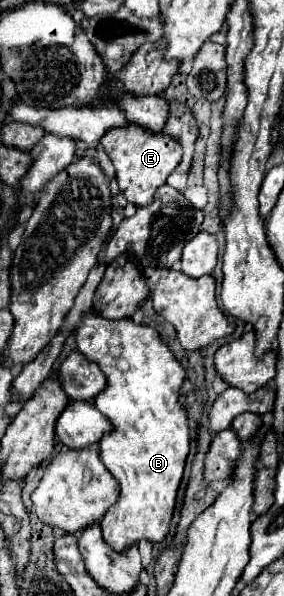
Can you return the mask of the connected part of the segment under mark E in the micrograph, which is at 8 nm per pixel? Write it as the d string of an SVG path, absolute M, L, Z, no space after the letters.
M138 125L110 129L100 139L100 145L104 147L106 155L116 167L116 181L120 193L124 195L126 201L134 203L138 209L148 207L152 203L154 191L166 183L166 177L176 169L182 155L182 147L178 145L178 141L162 133L150 133Z

